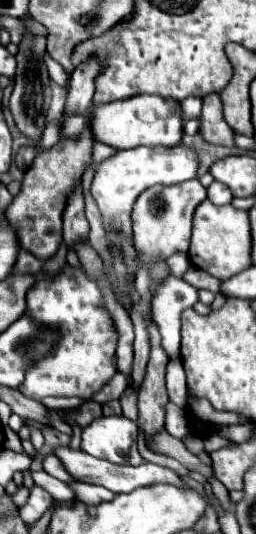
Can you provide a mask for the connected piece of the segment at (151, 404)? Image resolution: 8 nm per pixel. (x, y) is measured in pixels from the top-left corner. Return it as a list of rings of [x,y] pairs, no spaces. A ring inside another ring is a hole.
[[[149,313],[149,363],[145,371],[145,379],[139,387],[139,427],[145,429],[145,435],[153,435],[165,425],[165,405],[169,401],[165,389],[165,367],[167,367],[167,353],[161,347],[161,335],[157,323]]]

